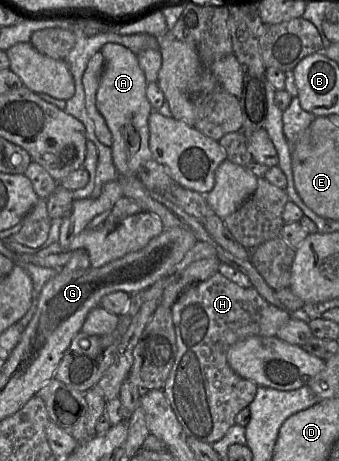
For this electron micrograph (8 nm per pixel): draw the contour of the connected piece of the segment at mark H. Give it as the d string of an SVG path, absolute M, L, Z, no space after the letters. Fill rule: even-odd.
M218 272L192 285L170 310L177 355L162 390L185 433L212 445L236 424L237 413L254 400L258 387L229 366L228 349L250 336L276 336L290 313L268 303L253 287L243 288Z

